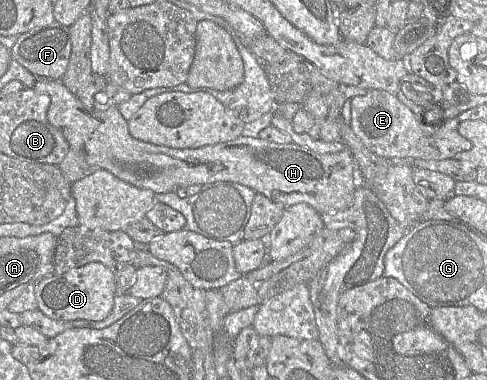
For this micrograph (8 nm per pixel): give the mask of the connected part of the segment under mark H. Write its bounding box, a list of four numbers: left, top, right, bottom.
[33,79,359,214]

